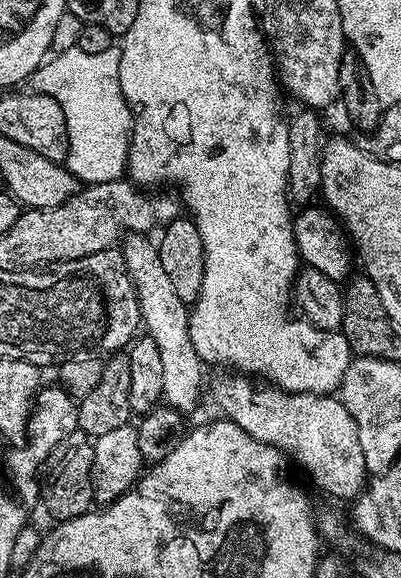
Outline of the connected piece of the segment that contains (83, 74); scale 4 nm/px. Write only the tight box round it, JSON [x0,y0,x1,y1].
[30,50,132,185]

